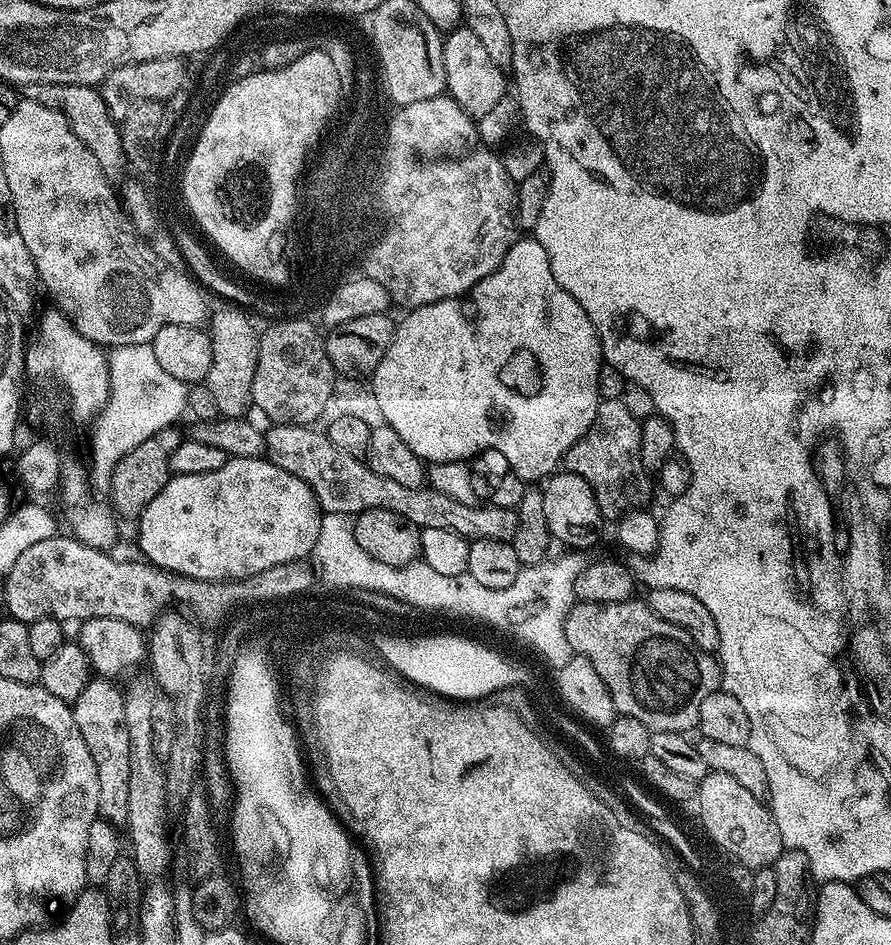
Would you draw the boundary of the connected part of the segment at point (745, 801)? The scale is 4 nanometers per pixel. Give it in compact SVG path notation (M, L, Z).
M709 772L699 781L699 804L698 819L708 823L719 845L729 851L731 859L737 860L746 869L770 868L786 850L771 807L765 801L754 798L754 794L730 778L730 774Z

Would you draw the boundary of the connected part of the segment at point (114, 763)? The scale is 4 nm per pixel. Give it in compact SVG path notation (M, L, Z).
M108 678L89 679L88 685L71 705L78 734L94 758L98 770L99 815L113 826L124 826L129 805L129 731L126 730L125 693L115 688Z

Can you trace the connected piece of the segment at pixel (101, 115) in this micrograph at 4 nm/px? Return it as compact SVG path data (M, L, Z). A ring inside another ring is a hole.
M30 84L26 88L27 99L38 102L52 110L57 110L68 120L74 134L78 135L80 141L92 153L98 161L98 166L106 175L109 182L123 181L125 179L128 159L122 148L119 123L109 112L105 104L103 93L93 85L86 84Z

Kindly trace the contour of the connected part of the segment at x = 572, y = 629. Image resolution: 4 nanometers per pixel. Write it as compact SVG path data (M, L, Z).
M629 598L610 604L577 602L572 605L566 618L566 642L577 656L585 656L594 665L594 670L606 682L610 698L614 698L617 713L630 718L638 718L649 732L691 733L698 725L698 710L710 694L721 691L722 665L715 655L702 650L674 622L666 622L649 610L643 599Z

